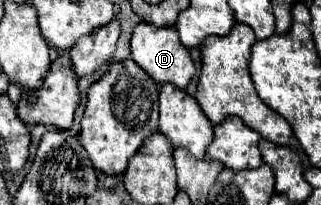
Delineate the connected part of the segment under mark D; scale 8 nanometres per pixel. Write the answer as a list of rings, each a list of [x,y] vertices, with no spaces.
[[[139,23],[131,37],[131,59],[153,79],[157,85],[171,83],[177,89],[185,89],[195,75],[195,65],[189,55],[189,49],[183,47],[175,29],[155,29],[153,25]]]

